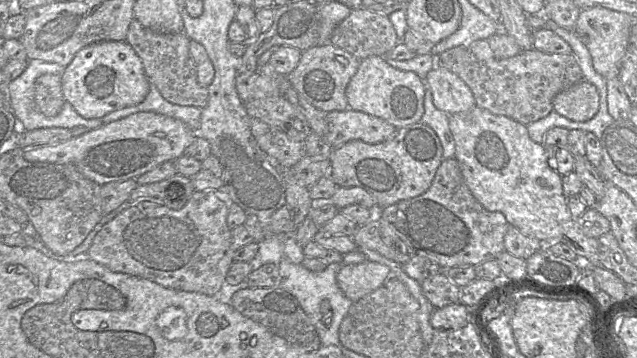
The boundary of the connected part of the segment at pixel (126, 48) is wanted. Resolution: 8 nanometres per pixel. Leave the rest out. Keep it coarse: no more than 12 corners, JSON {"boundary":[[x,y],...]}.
{"boundary":[[126,41],[79,50],[61,75],[83,118],[141,103],[150,81]]}

